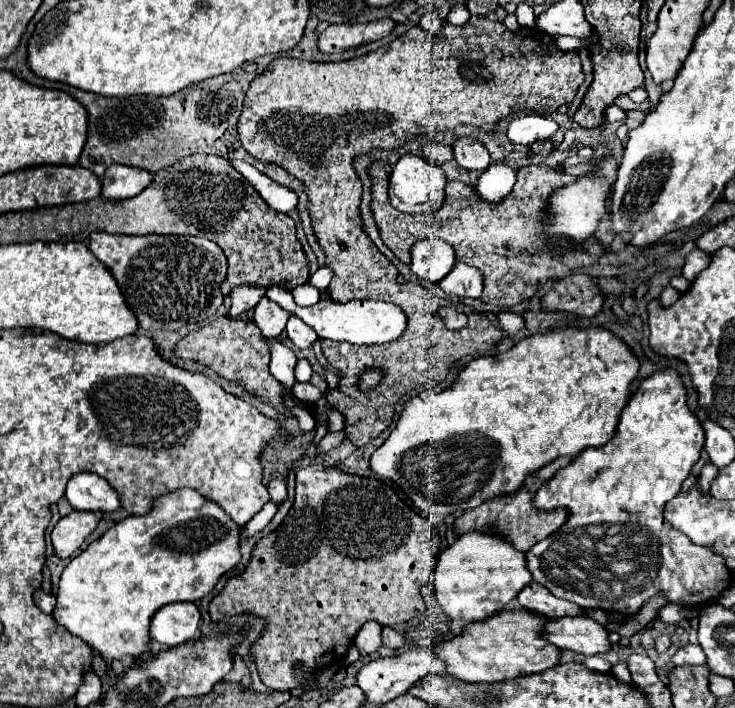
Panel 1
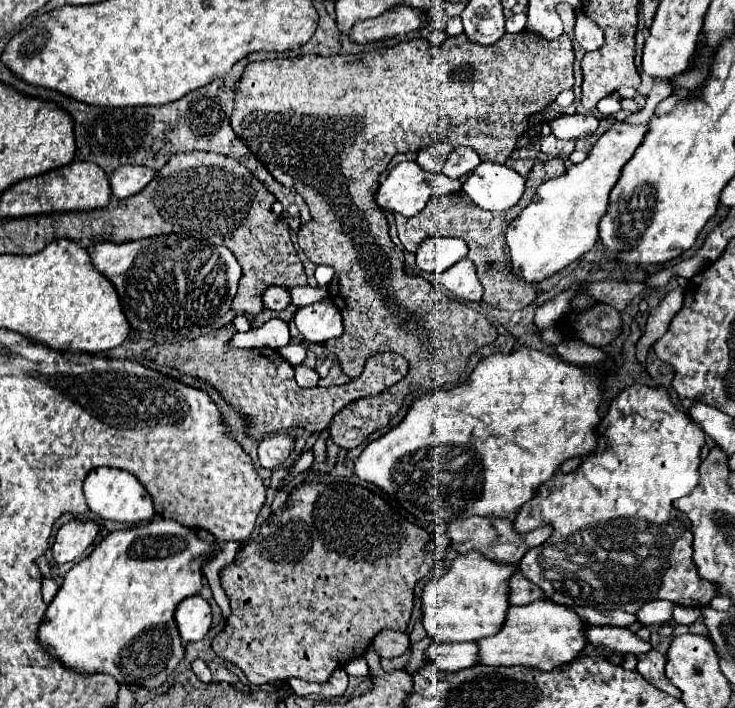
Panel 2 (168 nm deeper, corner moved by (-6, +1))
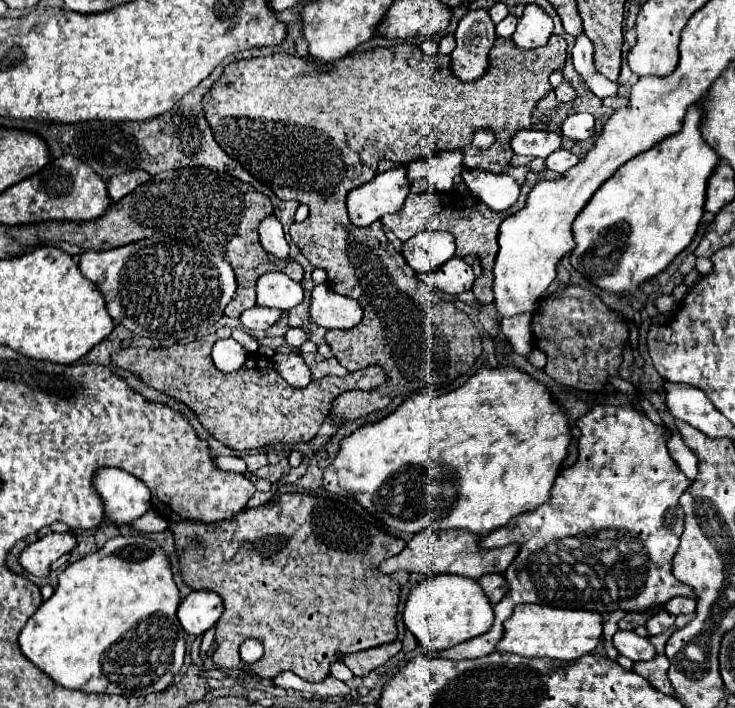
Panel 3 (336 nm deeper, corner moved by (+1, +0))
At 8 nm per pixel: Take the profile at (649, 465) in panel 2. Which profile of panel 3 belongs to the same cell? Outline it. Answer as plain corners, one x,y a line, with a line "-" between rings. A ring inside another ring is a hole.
596,406
586,416
576,420
580,428
578,462
560,470
552,496
546,504
534,512
520,514
504,528
494,530
480,538
478,546
492,548
504,544
518,544
518,556
508,566
504,578
508,582
508,594
494,606
494,624
486,634
470,638
458,646
452,646
438,656
452,660
480,658
496,650
496,642
504,636
504,622
520,602
546,604
556,608
580,608
600,612
602,616
614,610
646,610
656,604
666,604
674,596
690,596
694,592
678,582
672,574
672,556
678,550
678,542
684,530
684,512
678,506
680,494
692,484
690,478
670,458
666,440
670,430
656,426
642,412
632,406

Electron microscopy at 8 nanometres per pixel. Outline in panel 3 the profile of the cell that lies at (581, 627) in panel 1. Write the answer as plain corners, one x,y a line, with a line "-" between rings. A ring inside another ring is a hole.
618,630
614,634
614,648
630,658
632,662
640,662
640,660
652,660
656,656
656,648
652,646
652,642
648,638
638,636
636,632
624,632

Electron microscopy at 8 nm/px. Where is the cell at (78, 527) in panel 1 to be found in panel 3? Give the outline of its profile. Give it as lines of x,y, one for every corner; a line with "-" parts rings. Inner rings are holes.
46,534
44,538
28,544
20,556
18,564
36,578
46,578
50,574
50,564
58,560
62,554
68,554
76,548
76,540
72,534

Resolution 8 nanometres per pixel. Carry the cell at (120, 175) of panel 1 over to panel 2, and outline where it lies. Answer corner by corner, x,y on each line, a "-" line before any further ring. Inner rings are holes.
121,165
111,175
111,191
117,199
127,199
135,193
139,193
151,179
155,177
155,171
149,167
137,167
137,165

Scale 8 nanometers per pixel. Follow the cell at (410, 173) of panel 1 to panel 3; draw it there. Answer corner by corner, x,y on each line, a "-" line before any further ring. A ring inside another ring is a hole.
396,166
384,174
376,174
368,184
362,184
348,194
348,218
356,226
368,226
380,220
384,214
398,212
408,192
410,184
406,180
404,166

